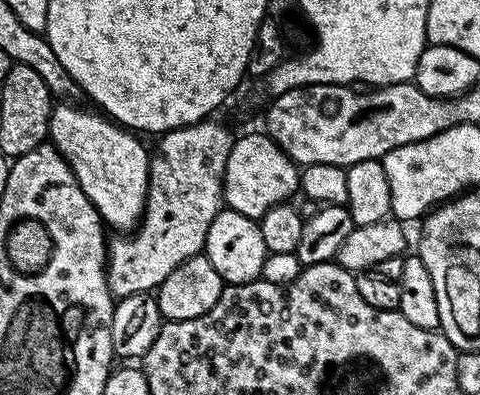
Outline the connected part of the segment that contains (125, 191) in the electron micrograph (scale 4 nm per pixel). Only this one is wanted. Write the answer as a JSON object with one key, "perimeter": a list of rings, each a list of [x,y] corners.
{"perimeter":[[[78,104],[55,105],[50,113],[49,141],[72,168],[84,196],[88,196],[103,223],[111,231],[118,230],[114,232],[133,231],[146,210],[151,151],[148,146],[146,150],[137,133],[93,109],[82,108]]]}

